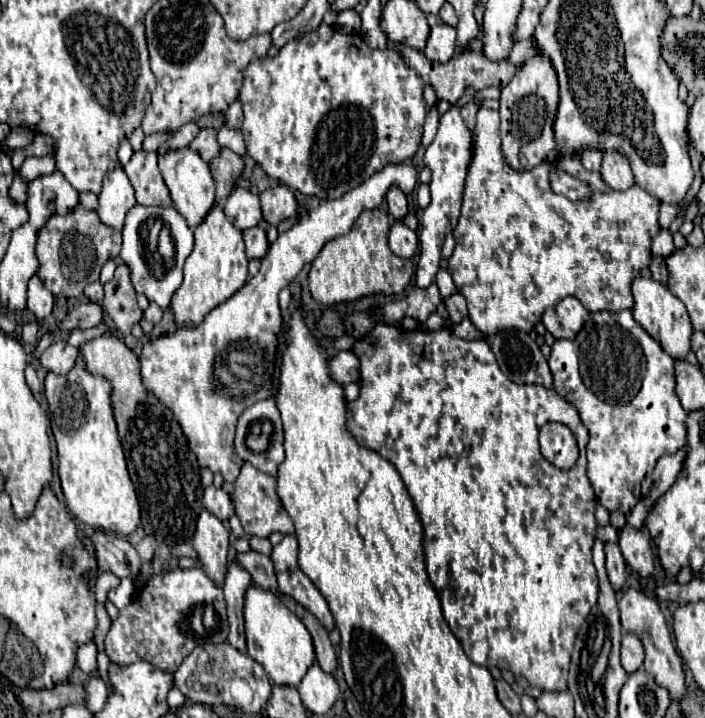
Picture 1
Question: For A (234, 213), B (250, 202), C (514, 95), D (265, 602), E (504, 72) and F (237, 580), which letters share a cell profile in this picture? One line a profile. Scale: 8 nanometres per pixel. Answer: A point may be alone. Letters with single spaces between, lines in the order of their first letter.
A B
C
D
E
F

